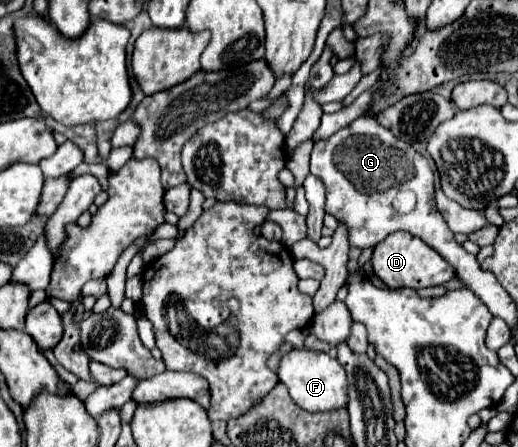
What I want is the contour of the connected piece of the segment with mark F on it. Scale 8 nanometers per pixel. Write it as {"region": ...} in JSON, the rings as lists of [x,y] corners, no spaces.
{"region":[[[293,349],[287,355],[283,355],[279,365],[279,381],[287,385],[291,399],[305,411],[315,413],[327,413],[345,409],[349,395],[347,395],[347,375],[345,369],[337,359],[331,359],[327,353],[307,351],[307,349]]]}

